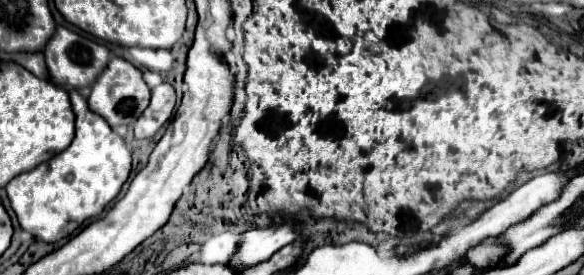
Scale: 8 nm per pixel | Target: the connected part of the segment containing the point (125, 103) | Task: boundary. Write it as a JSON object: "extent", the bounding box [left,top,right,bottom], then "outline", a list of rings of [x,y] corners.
{"extent":[89,57,151,125],"outline":[[[113,57],[93,85],[93,91],[89,97],[89,109],[93,113],[103,115],[109,125],[133,125],[135,119],[149,105],[149,97],[151,97],[151,91],[147,87],[147,83],[143,81],[141,71],[127,59]]]}

